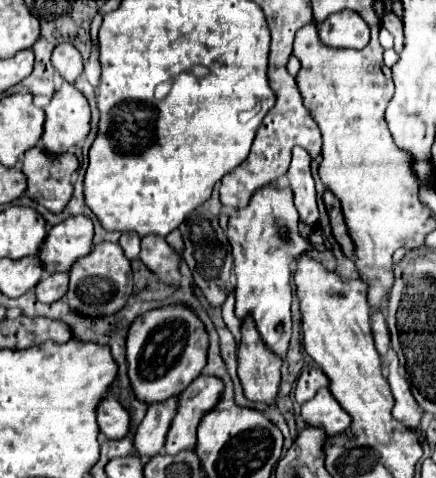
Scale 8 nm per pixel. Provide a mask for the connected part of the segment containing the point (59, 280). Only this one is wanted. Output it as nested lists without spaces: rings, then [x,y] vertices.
[[[56,272],[56,274],[46,274],[44,280],[36,286],[36,296],[40,302],[52,304],[60,300],[68,292],[68,272]]]

